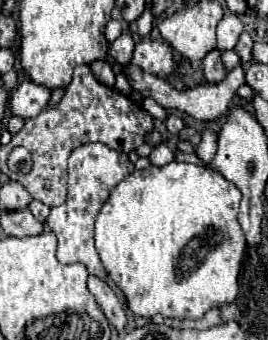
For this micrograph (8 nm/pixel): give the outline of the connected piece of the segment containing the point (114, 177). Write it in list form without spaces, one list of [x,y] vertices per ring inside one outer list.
[[[94,142],[94,144],[82,144],[78,146],[70,158],[68,158],[68,198],[64,204],[54,206],[46,224],[58,238],[58,252],[56,258],[62,264],[74,264],[80,262],[88,268],[90,274],[96,278],[106,278],[104,266],[98,258],[98,252],[94,248],[94,222],[96,216],[106,202],[112,188],[122,182],[122,178],[130,176],[134,172],[134,164],[128,160],[124,152],[112,150],[106,144]]]

